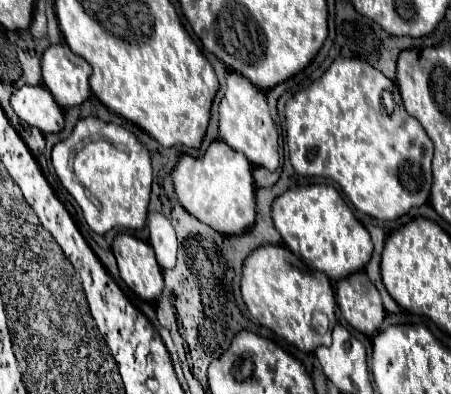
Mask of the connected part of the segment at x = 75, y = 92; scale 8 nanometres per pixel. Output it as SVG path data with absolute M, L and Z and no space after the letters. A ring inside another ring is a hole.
M66 44L48 46L42 54L42 80L62 108L82 104L90 96L90 64Z

